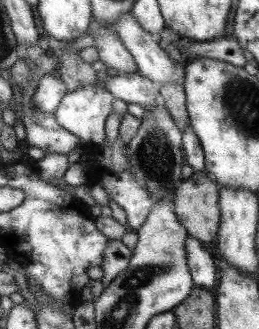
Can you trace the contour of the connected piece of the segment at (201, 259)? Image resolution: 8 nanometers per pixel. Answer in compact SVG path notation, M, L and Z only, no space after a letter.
M186 235L186 258L194 285L202 289L212 289L218 283L218 268L215 258L206 251L202 241Z

